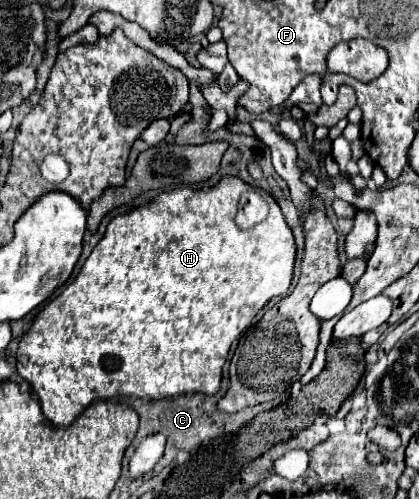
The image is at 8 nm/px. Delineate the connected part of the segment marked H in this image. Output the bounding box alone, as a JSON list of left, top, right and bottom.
[16,176,296,426]

